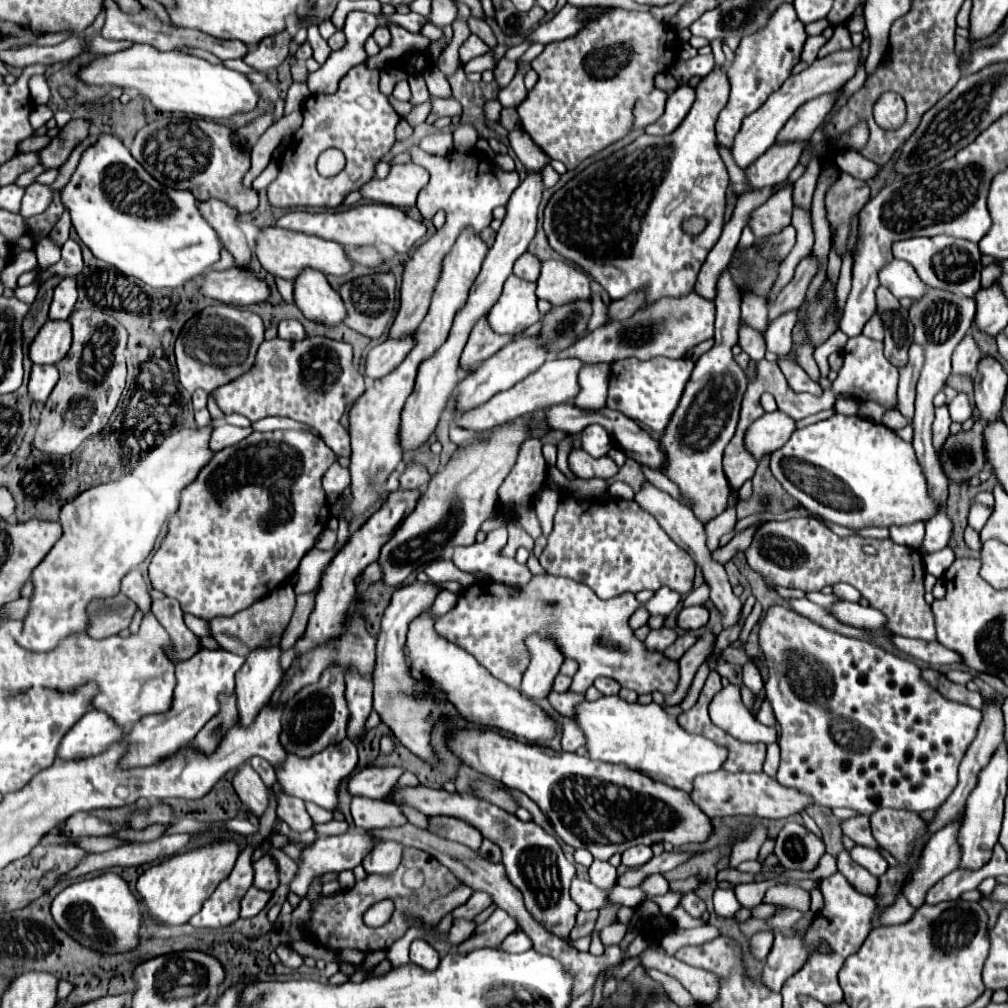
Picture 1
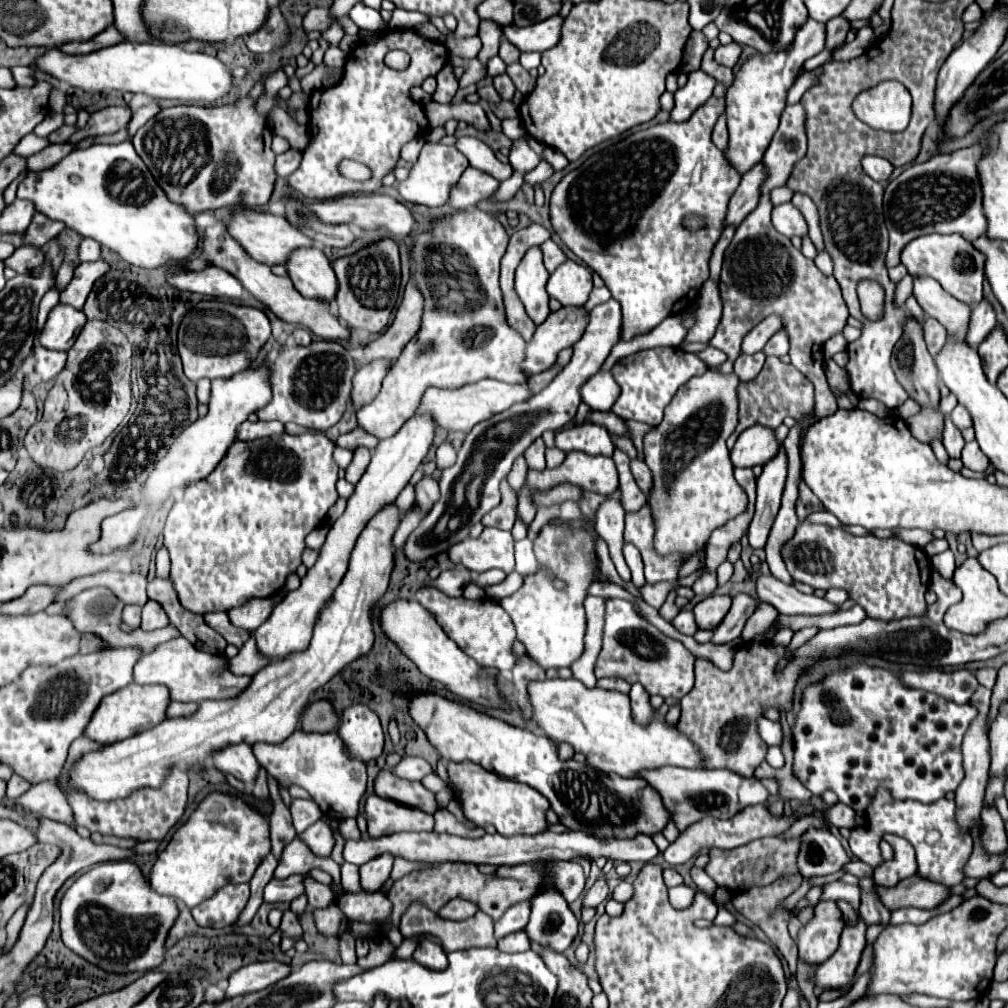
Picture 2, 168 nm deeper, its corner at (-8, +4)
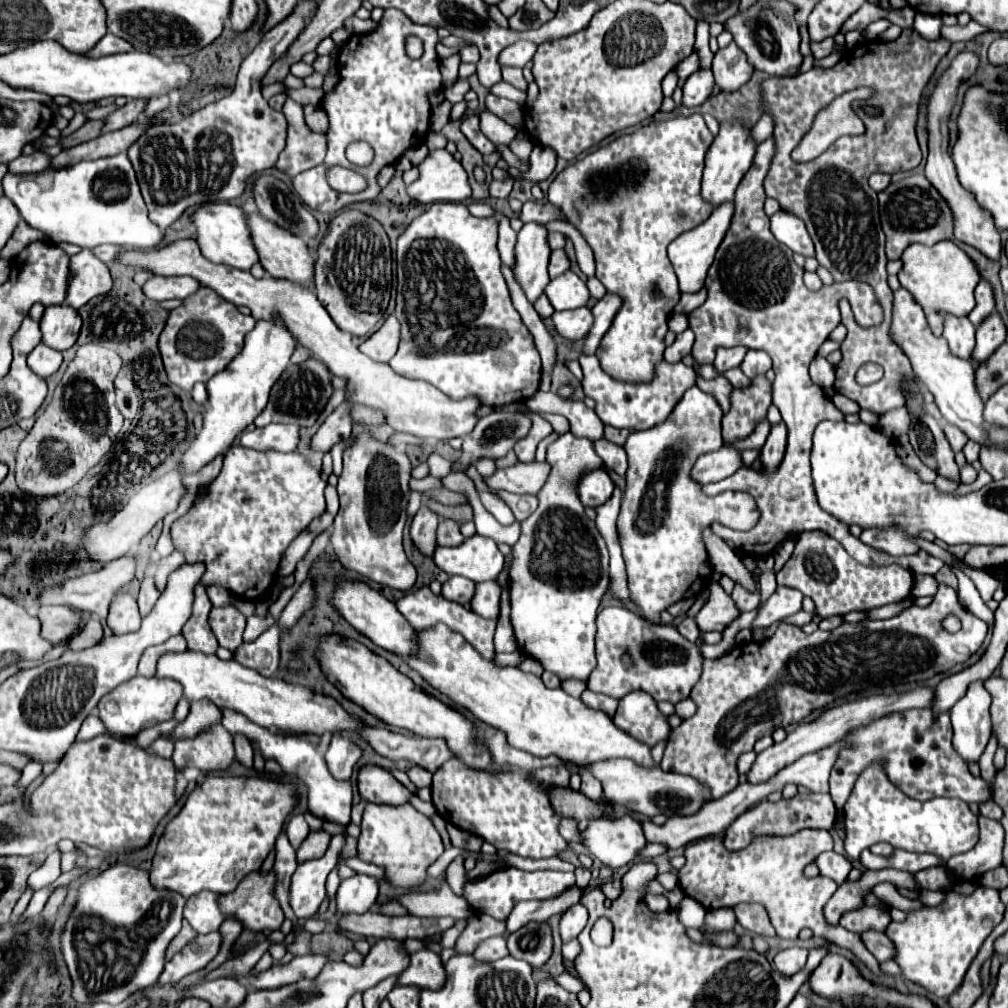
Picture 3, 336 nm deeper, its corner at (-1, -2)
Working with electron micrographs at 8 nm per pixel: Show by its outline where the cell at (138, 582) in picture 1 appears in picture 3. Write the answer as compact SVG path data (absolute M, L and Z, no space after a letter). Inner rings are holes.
M116 594L110 604L110 618L108 626L114 634L128 634L136 632L140 626L140 614L136 606L136 598L130 594Z

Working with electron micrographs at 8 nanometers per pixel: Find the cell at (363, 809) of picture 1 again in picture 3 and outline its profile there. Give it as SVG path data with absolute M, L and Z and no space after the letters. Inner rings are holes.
M366 804L364 818L362 818L362 834L358 838L358 858L364 862L372 862L376 866L386 868L386 878L396 886L416 888L426 880L426 868L444 852L442 838L434 828L432 820L420 814L412 804L404 806L388 806L388 804Z

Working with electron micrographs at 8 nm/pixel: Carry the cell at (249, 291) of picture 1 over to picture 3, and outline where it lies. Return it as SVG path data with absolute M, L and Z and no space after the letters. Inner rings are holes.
M154 276L142 288L148 298L164 302L170 298L188 298L200 286L202 284L190 276Z

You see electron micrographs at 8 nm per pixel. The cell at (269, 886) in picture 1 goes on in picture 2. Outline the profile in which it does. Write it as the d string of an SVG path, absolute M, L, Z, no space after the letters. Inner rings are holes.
M295 838L289 846L285 846L281 862L275 870L275 878L287 878L291 874L305 874L311 872L313 868L321 868L325 872L329 872L335 880L335 884L339 882L339 866L331 860L331 858L319 858L311 852L311 848L305 844L305 840Z

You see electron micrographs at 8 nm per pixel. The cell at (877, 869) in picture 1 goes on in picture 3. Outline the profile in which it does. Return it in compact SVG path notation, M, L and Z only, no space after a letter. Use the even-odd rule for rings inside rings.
M870 766L860 774L852 796L844 806L844 820L844 850L852 860L860 860L862 850L872 844L888 842L894 848L910 852L930 852L946 862L954 854L968 852L974 842L978 842L978 818L970 812L966 802L958 798L934 798L930 802L912 800L894 788L880 766ZM900 820L904 820L904 824L900 824Z

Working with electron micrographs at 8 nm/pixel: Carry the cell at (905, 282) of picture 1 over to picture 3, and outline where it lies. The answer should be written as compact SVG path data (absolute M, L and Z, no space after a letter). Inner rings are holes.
M940 312L944 316L944 338L952 350L954 356L958 358L970 358L972 348L974 348L974 326L970 324L968 318L952 316L946 312Z

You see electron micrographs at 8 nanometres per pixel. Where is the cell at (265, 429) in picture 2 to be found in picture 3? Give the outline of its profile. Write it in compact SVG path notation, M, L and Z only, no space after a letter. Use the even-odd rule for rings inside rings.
M268 424L254 432L244 432L240 444L254 450L274 448L280 452L292 452L298 446L298 430L300 428L294 424Z

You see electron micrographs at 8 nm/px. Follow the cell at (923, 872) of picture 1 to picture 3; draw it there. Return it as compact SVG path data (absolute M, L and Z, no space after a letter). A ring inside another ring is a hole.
M974 682L966 696L962 696L950 710L954 718L954 750L966 764L978 762L990 736L990 694L986 694L982 682Z

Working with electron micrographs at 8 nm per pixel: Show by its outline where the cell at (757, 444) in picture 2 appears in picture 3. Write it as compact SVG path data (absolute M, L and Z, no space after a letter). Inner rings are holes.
M722 446L716 452L704 454L698 458L696 466L692 468L692 478L700 484L710 484L710 482L720 482L728 478L730 474L738 472L742 468L742 452L734 446Z

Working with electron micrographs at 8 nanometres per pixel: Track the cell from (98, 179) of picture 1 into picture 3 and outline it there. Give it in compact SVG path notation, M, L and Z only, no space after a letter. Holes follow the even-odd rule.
M126 154L82 160L68 168L48 168L36 174L8 172L2 186L22 218L56 244L68 242L80 248L114 244L128 250L156 250L164 240L164 232L148 218L134 168Z

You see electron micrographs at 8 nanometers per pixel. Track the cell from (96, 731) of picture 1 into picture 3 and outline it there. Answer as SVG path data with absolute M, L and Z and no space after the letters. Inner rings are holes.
M136 676L128 682L124 682L122 686L114 688L110 694L106 694L100 702L98 702L98 718L104 722L106 730L110 736L118 736L118 738L132 738L138 732L142 732L144 728L156 726L164 720L170 720L174 714L174 706L178 704L178 700L182 698L182 686L170 678L144 678L144 676Z

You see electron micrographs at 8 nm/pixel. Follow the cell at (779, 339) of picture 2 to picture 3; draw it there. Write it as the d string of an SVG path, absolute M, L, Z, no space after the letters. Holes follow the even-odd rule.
M750 350L744 358L744 362L740 364L742 372L748 376L748 378L754 378L758 374L764 374L772 368L772 362L770 362L770 356L762 350Z

